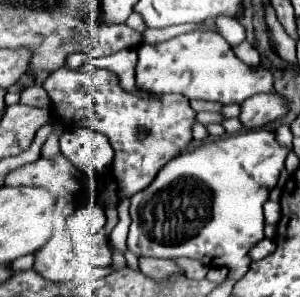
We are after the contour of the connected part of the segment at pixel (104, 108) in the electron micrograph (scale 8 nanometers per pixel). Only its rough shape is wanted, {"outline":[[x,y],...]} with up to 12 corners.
{"outline":[[111,70],[49,74],[65,126],[113,150],[103,206],[131,198],[193,140],[183,94],[139,98]]}

